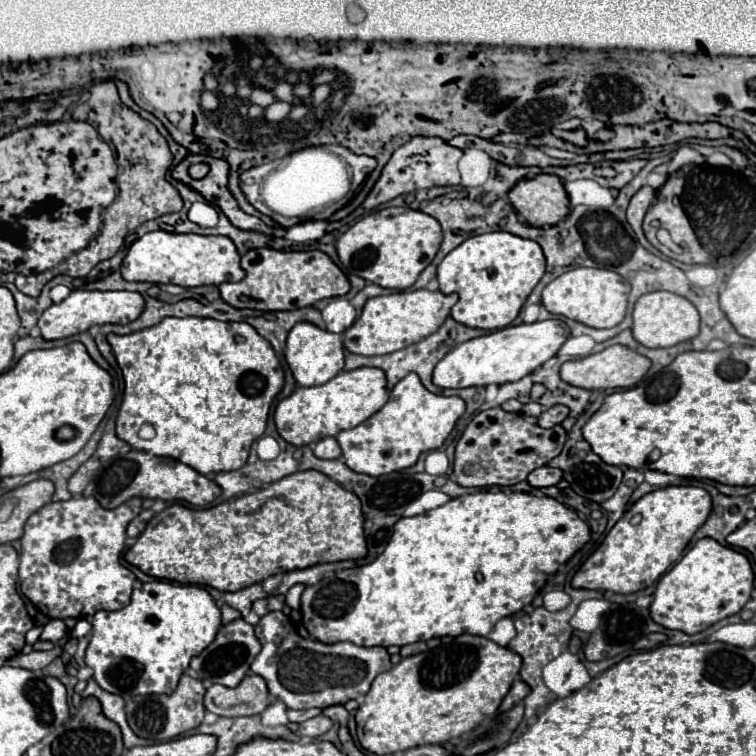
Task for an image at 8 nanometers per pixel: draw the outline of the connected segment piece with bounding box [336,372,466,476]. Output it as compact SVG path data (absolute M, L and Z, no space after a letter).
M410 372L392 388L390 400L374 416L356 428L342 430L336 440L348 468L368 476L382 476L414 466L422 452L440 448L464 410L466 404L462 398L432 394L422 386L420 378Z

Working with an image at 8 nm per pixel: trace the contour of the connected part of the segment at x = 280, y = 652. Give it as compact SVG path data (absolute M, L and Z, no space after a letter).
M268 612L256 624L256 638L262 644L250 670L266 680L268 692L288 708L328 708L356 700L370 690L372 680L390 670L386 648L362 648L352 642L324 644L314 638L302 638L284 612Z

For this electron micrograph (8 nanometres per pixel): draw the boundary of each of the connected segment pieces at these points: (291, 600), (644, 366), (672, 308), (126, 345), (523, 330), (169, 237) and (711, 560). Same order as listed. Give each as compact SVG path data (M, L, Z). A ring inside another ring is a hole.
M294 584L294 586L288 590L288 594L286 594L286 604L288 604L290 608L298 610L298 608L300 608L300 596L302 596L302 592L304 592L304 584Z
M614 344L604 348L602 352L590 354L586 358L578 358L578 360L570 360L564 362L560 368L560 376L564 382L572 384L572 386L580 386L586 390L606 390L606 388L632 388L636 386L642 376L648 372L650 368L650 360L622 344Z
M658 290L658 292L640 296L634 306L632 334L640 344L644 344L648 348L668 348L668 346L692 340L694 336L698 336L698 332L700 332L698 310L684 296L678 296L678 294L666 292L666 290Z
M164 318L152 328L132 334L108 334L118 366L124 376L124 400L116 418L116 434L132 448L170 456L198 470L200 474L238 470L246 464L250 446L266 430L270 404L282 390L284 372L268 340L264 340L246 322L220 322L214 318ZM242 336L242 342L236 340ZM142 424L152 424L156 436L142 440L138 430Z
M542 320L532 324L506 326L496 332L472 338L452 348L434 370L434 384L440 388L468 388L468 386L488 386L488 384L506 384L516 382L522 376L530 374L538 366L542 366L548 358L552 358L560 346L570 336L568 326L558 320Z
M166 230L146 232L134 240L122 260L120 272L130 282L154 282L154 284L178 284L178 286L206 286L222 282L240 282L244 270L240 266L240 254L228 236L202 236L202 234L176 234Z
M702 538L658 580L650 616L664 628L698 634L722 618L738 614L750 600L752 584L754 572L750 560L742 552L722 546L712 538Z

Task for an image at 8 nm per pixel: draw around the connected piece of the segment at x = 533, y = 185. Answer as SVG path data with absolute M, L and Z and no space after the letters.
M556 174L520 180L508 192L508 198L530 226L554 226L570 212L566 190Z

